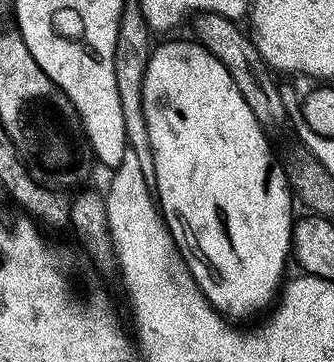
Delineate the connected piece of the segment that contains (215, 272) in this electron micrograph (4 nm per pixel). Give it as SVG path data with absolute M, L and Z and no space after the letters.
M195 40L164 42L161 46L159 43L153 49L152 53L148 55L148 63L144 69L140 103L144 109L144 123L148 129L148 139L154 160L154 198L158 203L162 221L172 236L172 241L183 265L192 275L192 279L196 281L196 287L202 291L205 300L229 320L248 318L251 314L258 313L259 310L267 311L273 305L286 278L284 265L290 262L294 221L294 213L292 214L294 195L288 185L287 173L272 174L272 150L268 147L269 135L258 124L254 112L250 112L250 104L246 104L246 100L242 100L242 92L238 92L234 80L230 80L230 72L226 72L226 68L222 68L222 64L218 64L215 56Z

